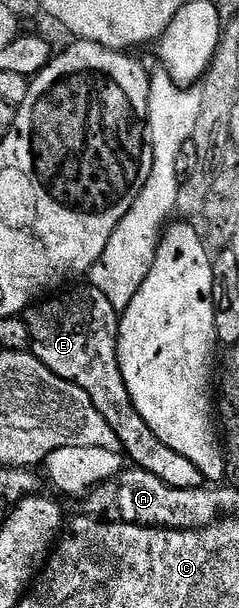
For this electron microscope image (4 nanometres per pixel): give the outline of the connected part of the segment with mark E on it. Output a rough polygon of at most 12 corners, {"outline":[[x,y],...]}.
{"outline":[[100,289],[26,308],[32,354],[77,384],[135,468],[178,490],[200,469],[134,408],[120,312]]}

